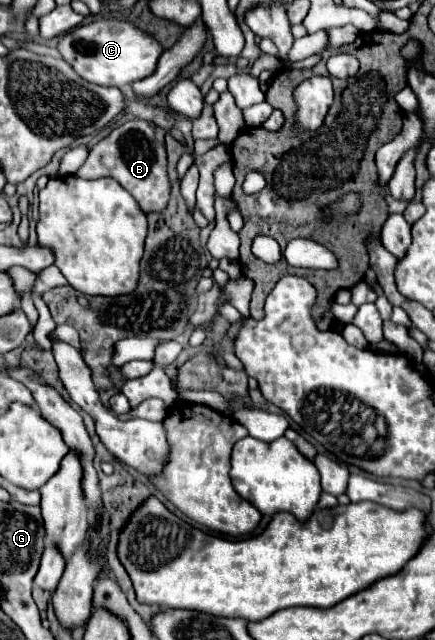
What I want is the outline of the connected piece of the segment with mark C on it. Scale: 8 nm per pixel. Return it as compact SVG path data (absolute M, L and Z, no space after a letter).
M93 19L91 23L85 23L77 27L75 31L67 33L59 41L59 51L63 59L75 67L75 71L89 83L105 85L105 87L125 87L129 83L141 81L157 69L157 61L163 53L163 45L141 27L113 19Z

